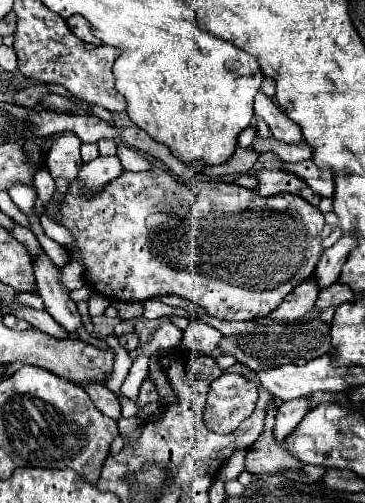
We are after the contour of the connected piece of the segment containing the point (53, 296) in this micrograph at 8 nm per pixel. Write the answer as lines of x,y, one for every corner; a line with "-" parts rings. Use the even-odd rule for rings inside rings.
40,253
34,261
34,275
38,285
38,295
44,301
46,311
70,333
76,333
78,325
82,323
76,303
70,299
68,289
60,283
62,269
56,267
46,253

